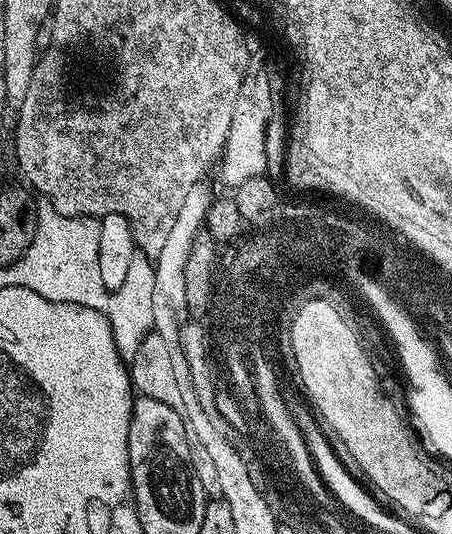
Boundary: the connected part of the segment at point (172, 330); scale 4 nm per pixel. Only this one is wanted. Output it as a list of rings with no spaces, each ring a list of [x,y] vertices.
[[[203,185],[195,186],[189,191],[188,198],[182,203],[178,211],[177,220],[173,223],[172,230],[169,231],[168,238],[161,251],[158,252],[154,264],[154,281],[152,292],[152,330],[159,334],[161,339],[168,344],[169,355],[172,356],[173,375],[179,384],[181,399],[184,406],[199,404],[197,395],[194,393],[192,377],[189,363],[185,357],[181,346],[181,333],[188,321],[189,307],[187,305],[187,289],[185,289],[184,273],[188,259],[195,249],[195,237],[202,230],[205,222],[205,215],[212,203],[213,195],[204,188]]]

